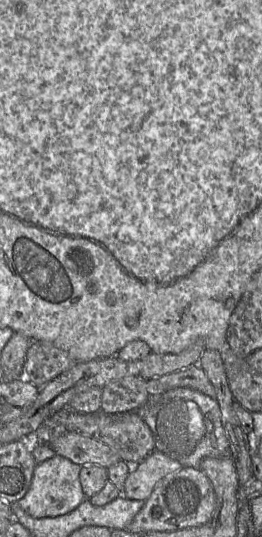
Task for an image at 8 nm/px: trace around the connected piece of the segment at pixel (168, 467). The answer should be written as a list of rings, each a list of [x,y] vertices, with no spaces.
[[[153,450],[141,462],[132,466],[120,495],[145,501],[163,477],[182,467],[178,461]]]

